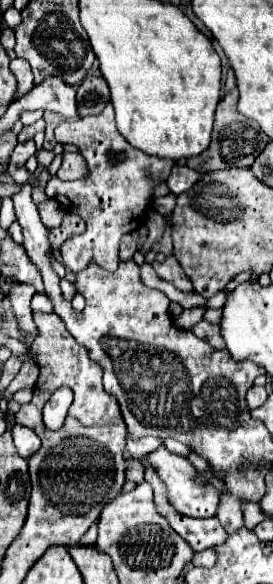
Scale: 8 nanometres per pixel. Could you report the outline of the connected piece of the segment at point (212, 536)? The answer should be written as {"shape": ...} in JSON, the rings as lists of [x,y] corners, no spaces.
{"shape":[[[146,464],[144,480],[154,488],[154,504],[156,504],[158,514],[168,520],[172,530],[176,534],[180,534],[192,546],[192,550],[214,548],[214,546],[218,546],[218,542],[226,540],[228,534],[216,516],[214,518],[188,518],[188,516],[182,516],[180,512],[176,512],[168,502],[166,486],[162,484],[162,480],[158,478],[158,474],[154,472],[154,468],[150,464]]]}

